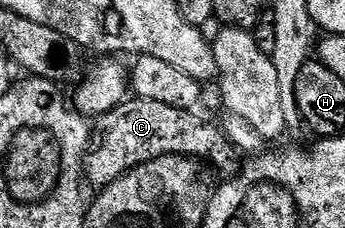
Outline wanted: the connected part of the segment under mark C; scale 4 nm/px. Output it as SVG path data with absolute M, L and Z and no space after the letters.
M134 97L123 101L93 122L90 147L84 162L84 173L89 184L97 187L111 185L129 169L161 157L192 157L205 163L211 170L214 168L219 178L237 177L244 164L237 146L217 124L209 125L205 120L208 121L197 112L168 107L168 103L156 103L152 99Z

